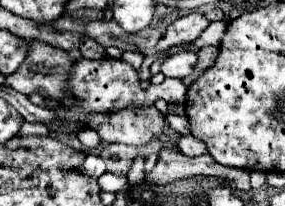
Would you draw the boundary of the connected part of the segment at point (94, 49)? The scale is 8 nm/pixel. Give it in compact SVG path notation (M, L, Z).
M83 38L83 42L81 42L81 56L87 56L87 58L101 58L101 56L105 56L105 50L103 50L95 40Z

